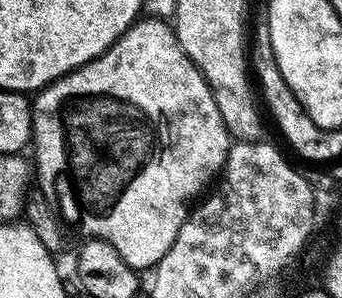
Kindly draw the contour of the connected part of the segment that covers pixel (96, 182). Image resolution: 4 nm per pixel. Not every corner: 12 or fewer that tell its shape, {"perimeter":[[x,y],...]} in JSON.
{"perimeter":[[174,29],[31,107],[42,197],[137,272],[232,136]]}

